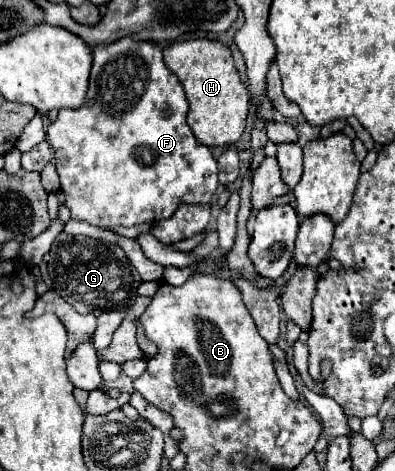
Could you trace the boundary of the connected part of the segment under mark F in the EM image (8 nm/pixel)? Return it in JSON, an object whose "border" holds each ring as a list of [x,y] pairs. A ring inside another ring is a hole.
{"border":[[[119,40],[117,44],[101,44],[101,48],[93,50],[93,66],[89,76],[89,90],[85,96],[85,104],[79,108],[61,108],[55,122],[47,124],[47,142],[53,148],[55,154],[55,168],[61,178],[61,190],[65,192],[67,200],[65,206],[71,210],[71,218],[85,220],[93,226],[109,228],[109,226],[131,226],[131,224],[143,224],[143,222],[157,222],[169,218],[179,204],[207,204],[217,190],[217,160],[213,158],[211,150],[203,144],[199,144],[189,130],[185,116],[187,116],[189,104],[185,98],[183,86],[177,82],[177,76],[165,66],[161,48],[157,44],[133,44],[133,40]]]}

